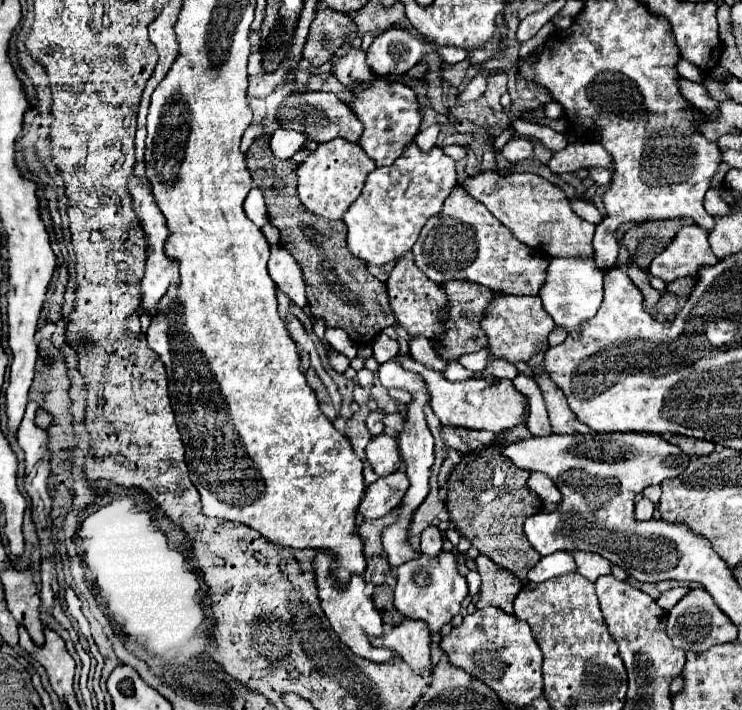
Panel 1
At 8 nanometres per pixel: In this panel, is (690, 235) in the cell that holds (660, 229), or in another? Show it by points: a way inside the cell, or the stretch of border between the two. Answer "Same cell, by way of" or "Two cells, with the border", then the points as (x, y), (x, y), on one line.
Two cells, with the border (648, 270), (653, 258), (667, 248), (675, 239), (677, 232), (685, 226), (690, 226), (694, 223)

